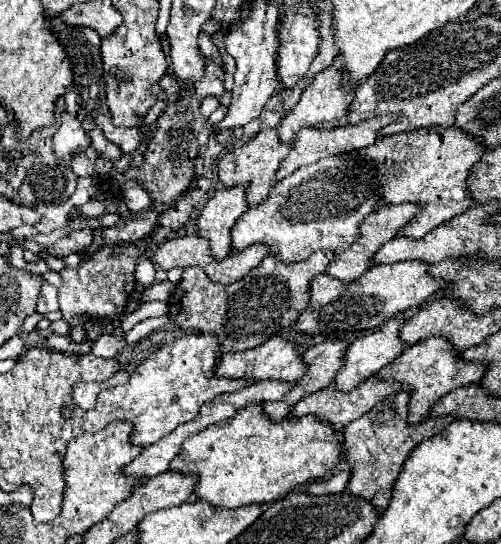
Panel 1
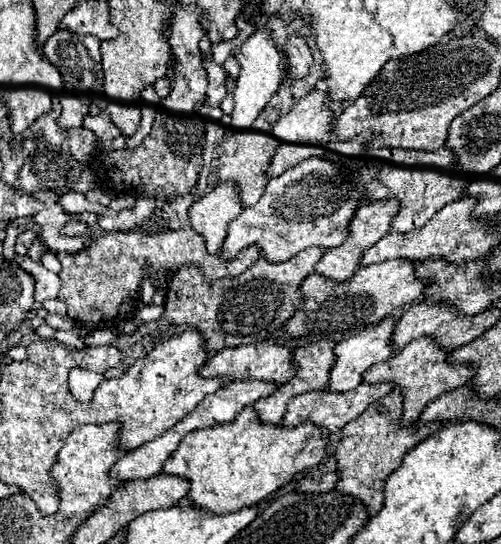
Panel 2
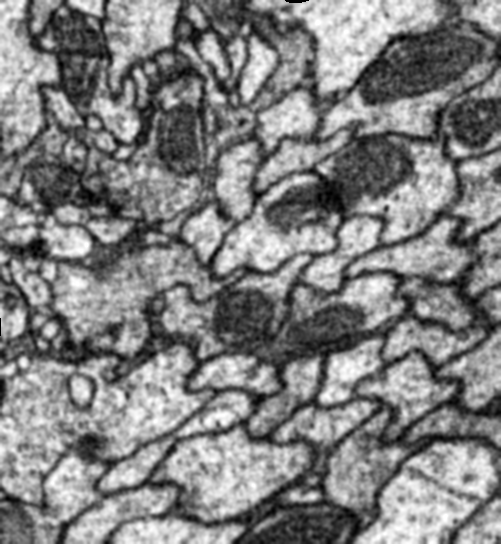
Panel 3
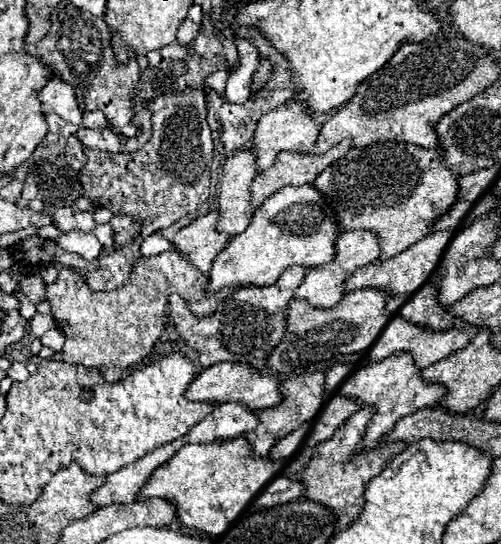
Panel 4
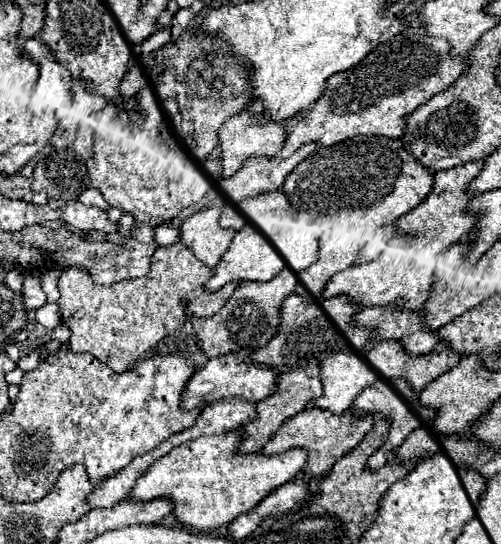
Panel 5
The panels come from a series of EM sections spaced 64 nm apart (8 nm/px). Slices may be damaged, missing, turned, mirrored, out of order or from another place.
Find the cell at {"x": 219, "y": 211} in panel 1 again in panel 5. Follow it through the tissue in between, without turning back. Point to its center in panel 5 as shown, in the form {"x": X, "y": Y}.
{"x": 203, "y": 233}

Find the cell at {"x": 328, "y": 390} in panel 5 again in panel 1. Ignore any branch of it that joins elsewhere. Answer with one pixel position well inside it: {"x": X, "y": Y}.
{"x": 373, "y": 352}

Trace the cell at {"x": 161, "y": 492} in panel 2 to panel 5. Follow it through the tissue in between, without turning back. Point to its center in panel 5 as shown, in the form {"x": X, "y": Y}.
{"x": 73, "y": 538}

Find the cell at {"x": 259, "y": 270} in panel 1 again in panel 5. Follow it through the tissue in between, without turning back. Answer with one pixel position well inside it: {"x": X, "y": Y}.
{"x": 251, "y": 317}

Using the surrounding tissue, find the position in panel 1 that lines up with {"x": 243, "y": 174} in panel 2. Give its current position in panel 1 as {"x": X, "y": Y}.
{"x": 242, "y": 183}

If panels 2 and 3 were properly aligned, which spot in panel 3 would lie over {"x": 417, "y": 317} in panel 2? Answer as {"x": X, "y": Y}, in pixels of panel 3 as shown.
{"x": 416, "y": 324}

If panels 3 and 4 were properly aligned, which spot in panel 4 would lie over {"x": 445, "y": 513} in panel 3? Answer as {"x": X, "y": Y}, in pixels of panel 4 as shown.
{"x": 438, "y": 507}

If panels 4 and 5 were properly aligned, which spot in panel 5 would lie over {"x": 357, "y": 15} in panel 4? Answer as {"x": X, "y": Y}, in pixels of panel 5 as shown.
{"x": 335, "y": 13}

